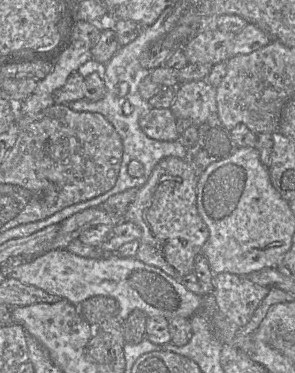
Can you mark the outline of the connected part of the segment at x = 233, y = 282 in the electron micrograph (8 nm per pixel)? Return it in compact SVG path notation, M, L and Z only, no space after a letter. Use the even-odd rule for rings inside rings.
M231 273L213 275L216 309L236 327L245 326L266 297L269 288Z

